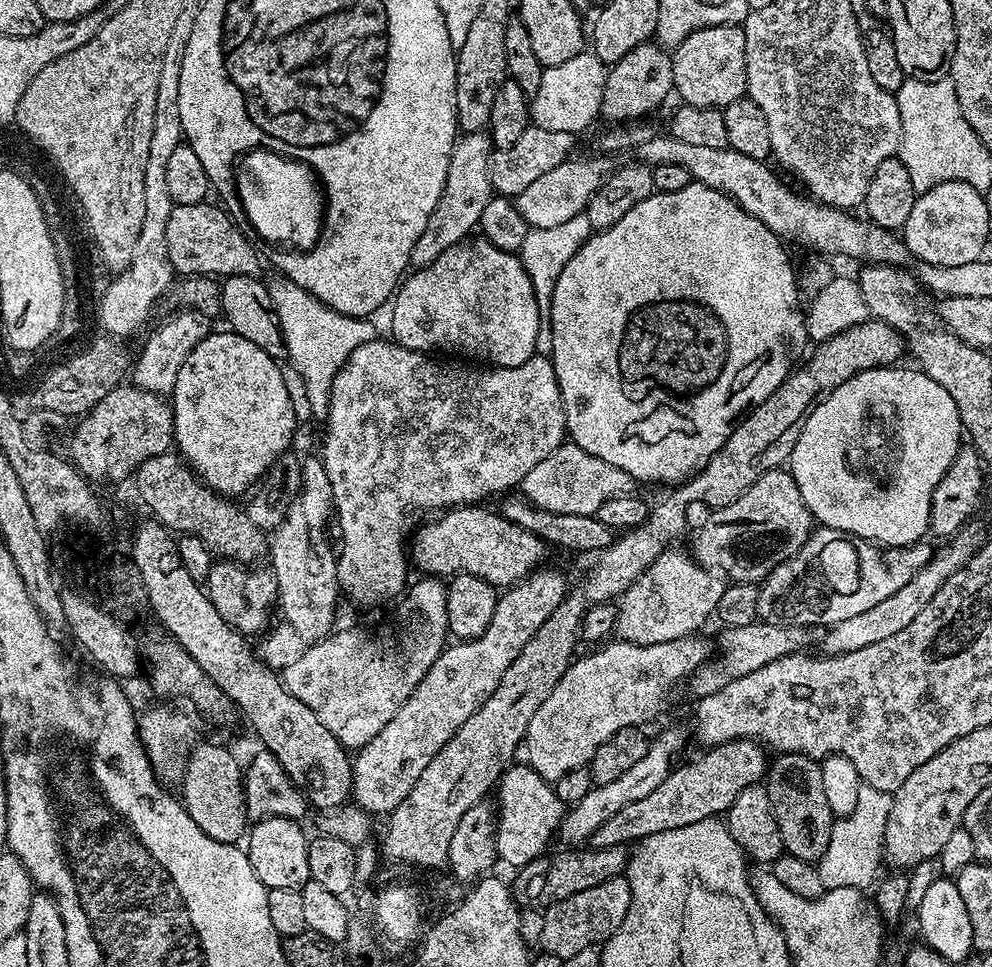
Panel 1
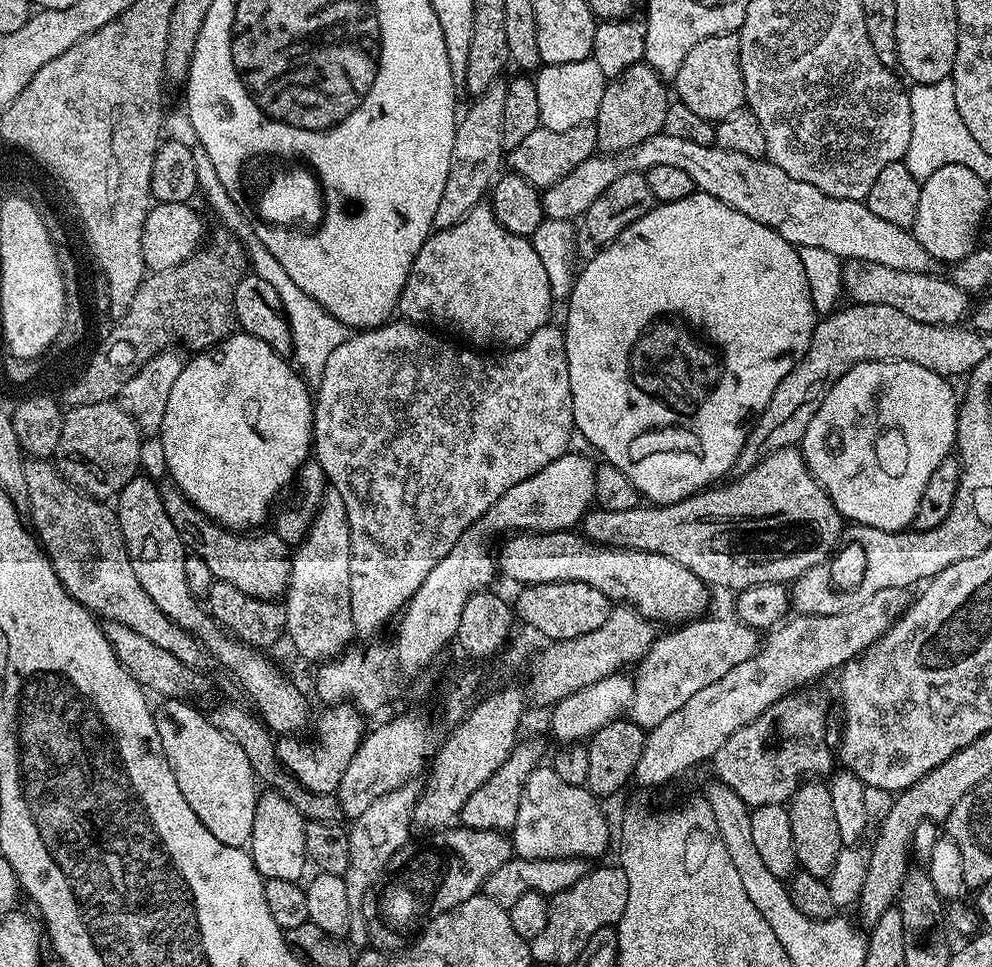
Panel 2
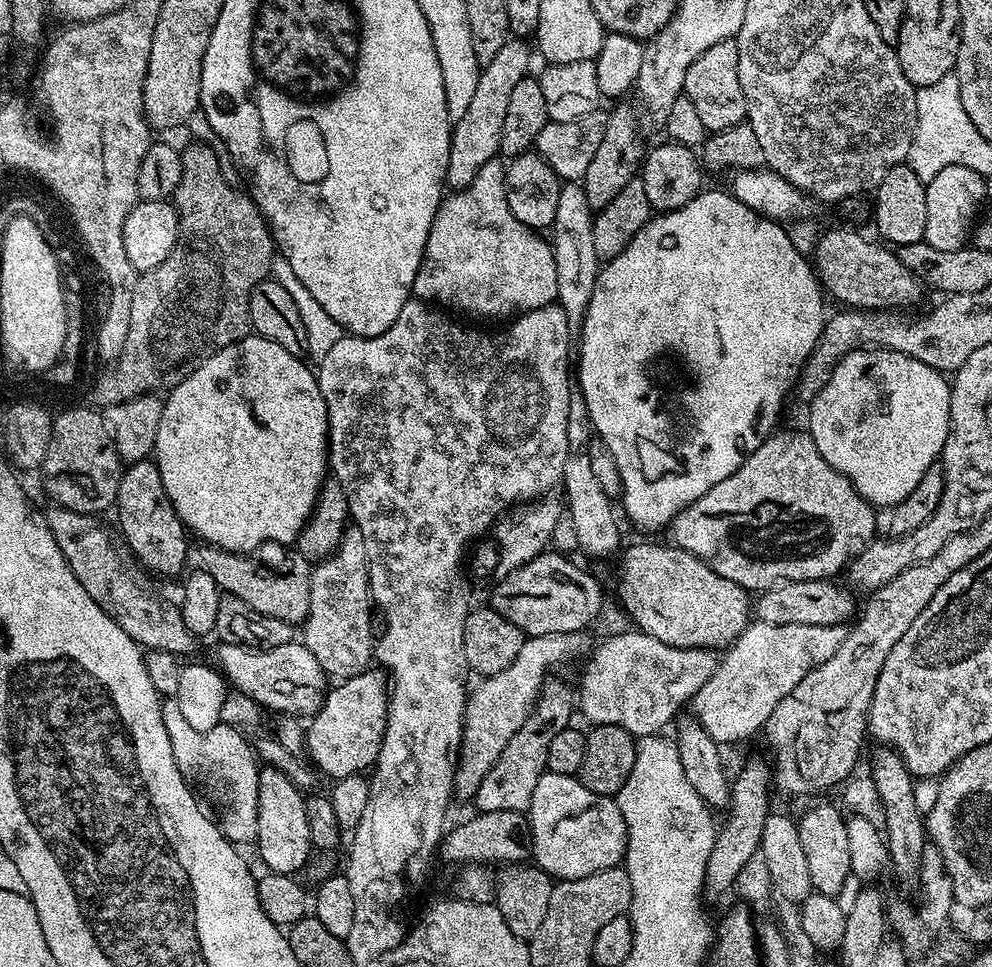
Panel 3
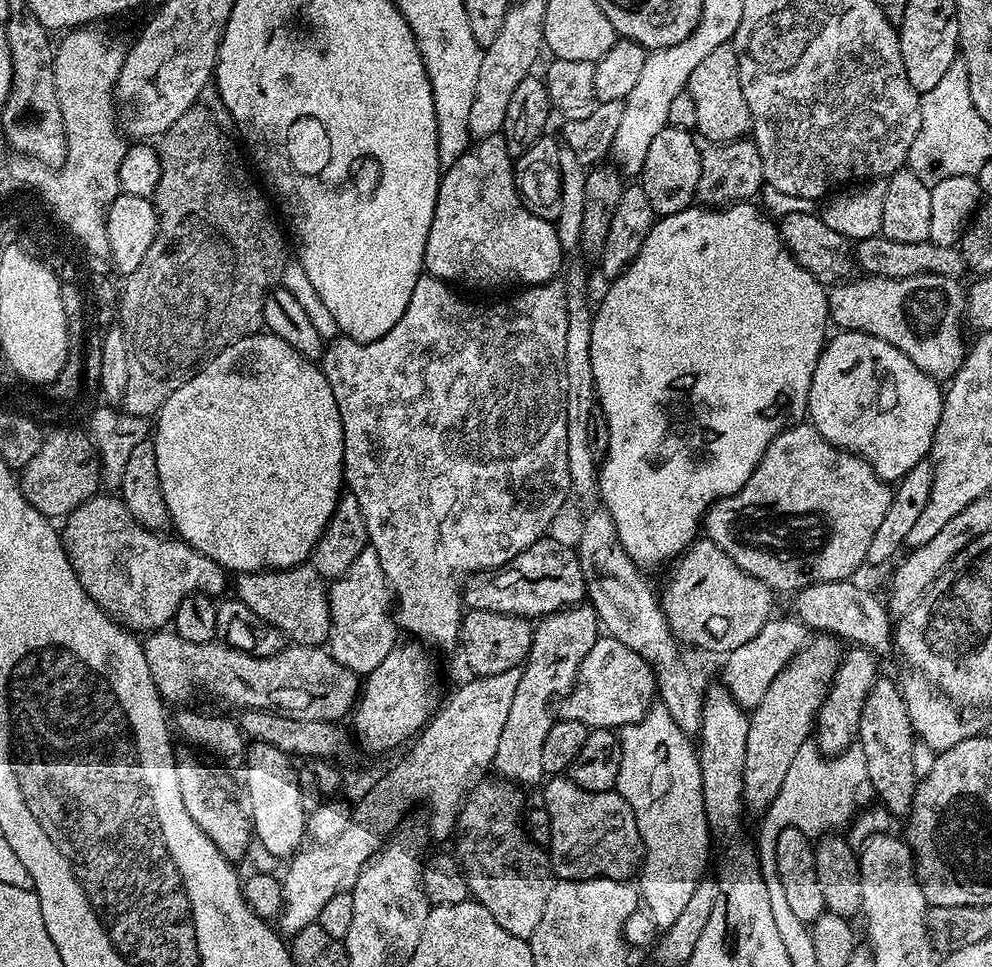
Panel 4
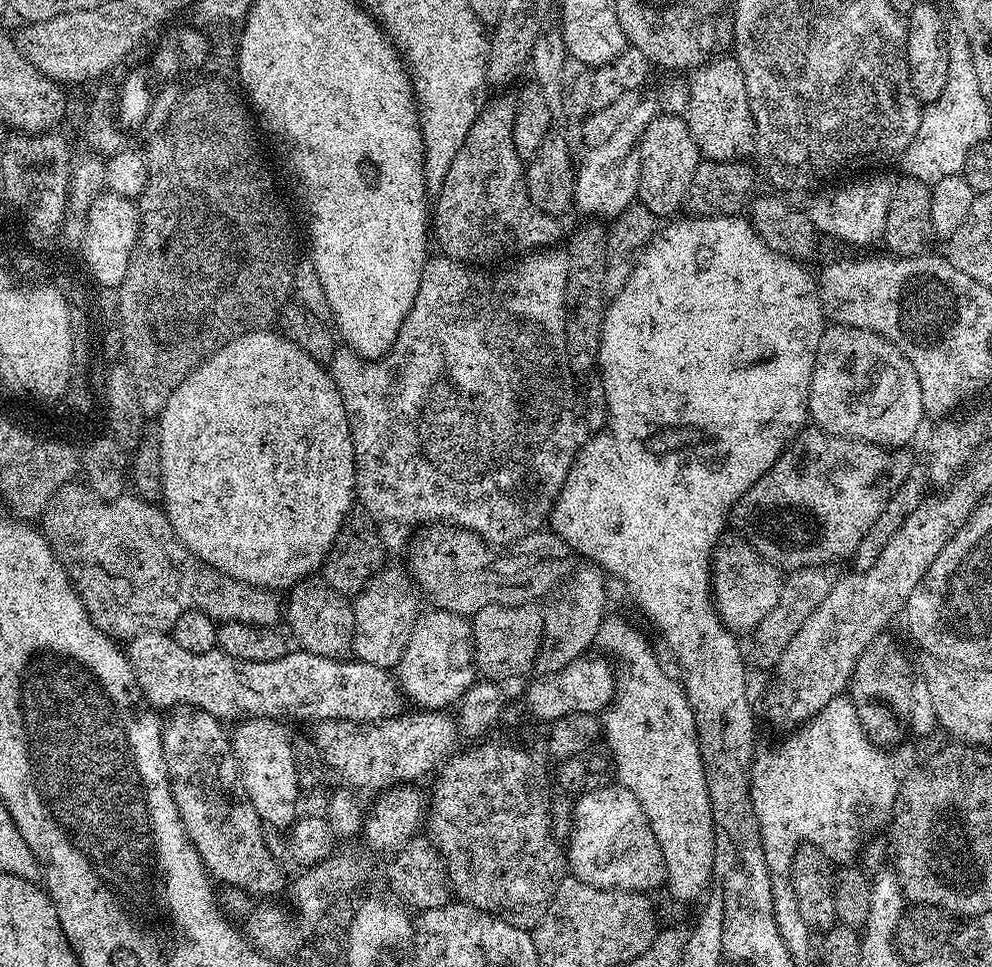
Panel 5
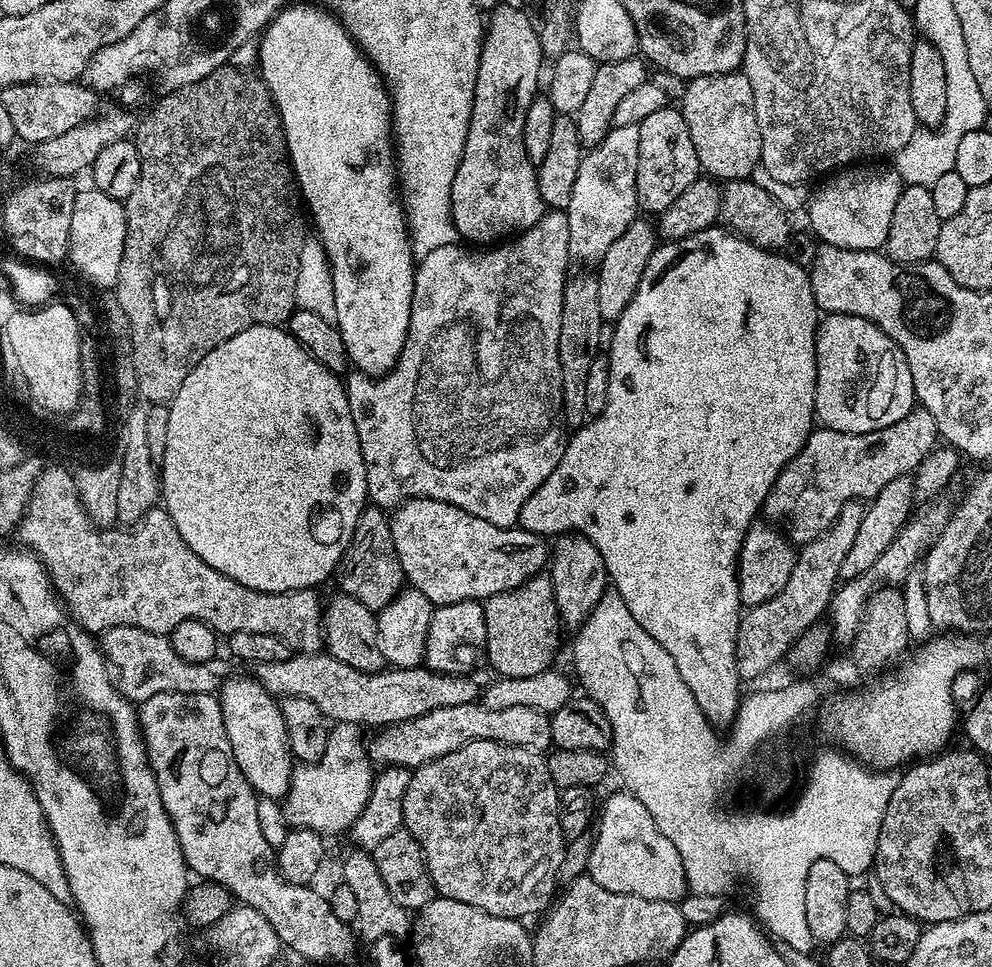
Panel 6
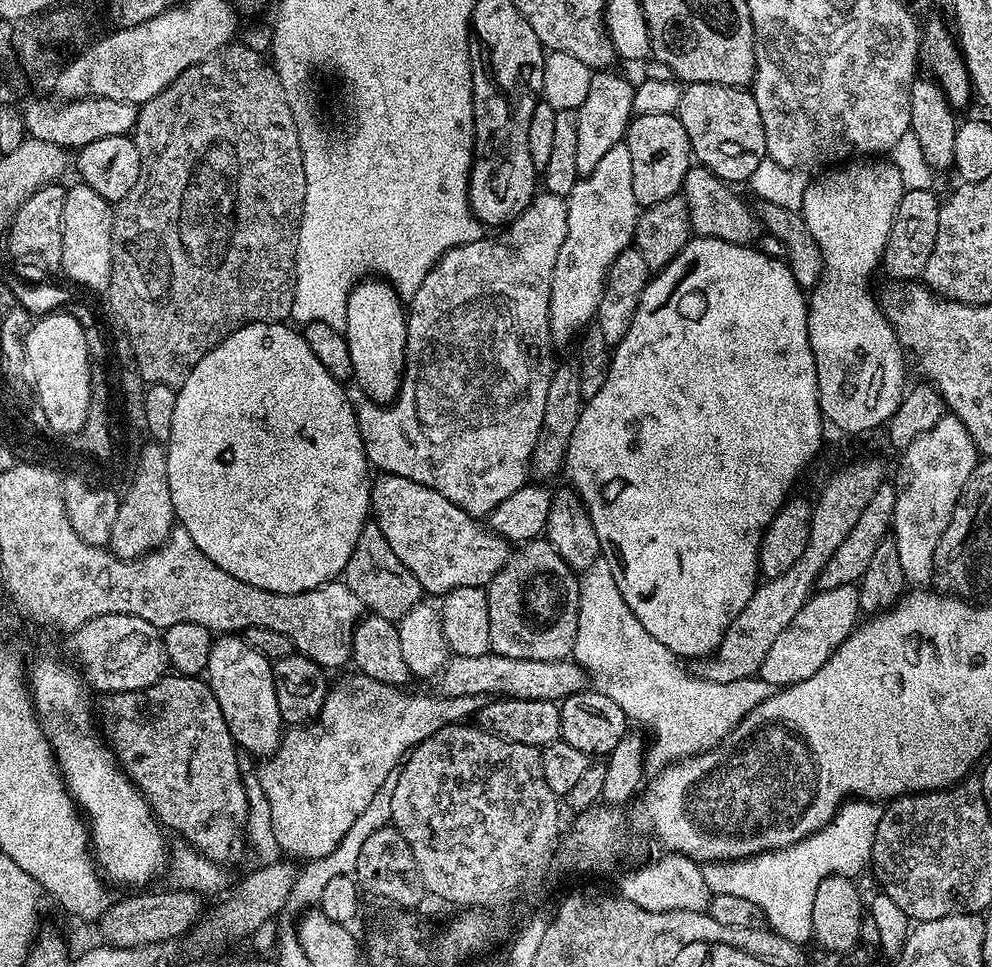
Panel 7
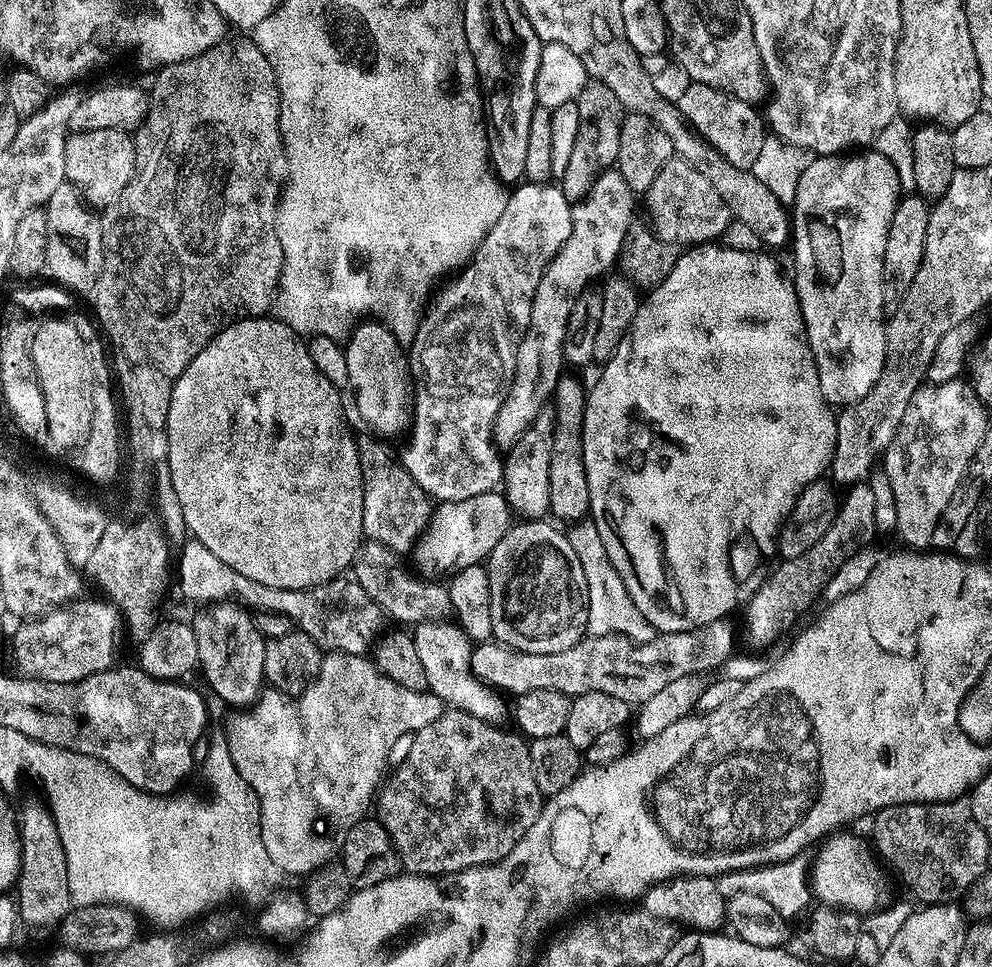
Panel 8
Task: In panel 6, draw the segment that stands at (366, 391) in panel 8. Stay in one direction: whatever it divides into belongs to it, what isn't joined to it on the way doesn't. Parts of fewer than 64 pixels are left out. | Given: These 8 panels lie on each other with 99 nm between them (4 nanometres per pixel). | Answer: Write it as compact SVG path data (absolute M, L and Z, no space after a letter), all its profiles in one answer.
M293 4L280 9L276 16L269 21L259 37L260 69L258 75L268 87L276 111L280 113L280 125L284 131L284 144L288 147L288 163L292 165L292 175L296 181L299 195L310 213L310 220L316 223L318 242L328 255L328 267L332 270L334 282L334 310L336 311L335 325L340 329L342 342L346 342L346 354L349 365L355 371L364 372L373 378L385 376L391 372L402 354L402 346L406 342L406 334L410 326L410 306L414 298L414 278L416 277L417 261L412 255L412 241L408 239L408 222L404 219L404 205L398 191L396 174L396 157L394 155L394 137L392 134L392 98L387 87L380 78L380 73L368 57L352 40L352 35L340 25L340 19L333 16L327 8L312 4Z

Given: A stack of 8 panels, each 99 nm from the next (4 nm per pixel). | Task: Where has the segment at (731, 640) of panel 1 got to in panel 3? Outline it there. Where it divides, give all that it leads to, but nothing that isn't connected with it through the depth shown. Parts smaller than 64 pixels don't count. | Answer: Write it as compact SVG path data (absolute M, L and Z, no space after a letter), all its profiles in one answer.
M631 630L632 632L620 632L608 637L604 642L600 643L591 651L587 659L587 666L584 670L582 680L580 682L580 692L578 688L578 708L591 721L591 725L616 725L622 726L624 730L637 738L642 736L655 736L665 731L664 727L675 718L680 712L680 707L687 705L693 696L698 694L698 690L702 690L702 686L706 686L706 682L714 674L718 663L718 656L715 651L708 648L686 648L680 649L678 646L668 646L665 642L660 642L658 638L654 638L649 633L639 630Z

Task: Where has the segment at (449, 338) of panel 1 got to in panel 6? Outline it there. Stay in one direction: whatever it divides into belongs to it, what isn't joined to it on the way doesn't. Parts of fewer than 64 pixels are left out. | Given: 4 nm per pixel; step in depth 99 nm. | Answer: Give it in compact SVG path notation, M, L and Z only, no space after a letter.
M502 2L491 9L484 29L484 41L480 47L478 74L472 99L472 117L468 137L454 182L450 186L450 210L452 224L461 241L472 246L492 246L505 238L511 238L534 226L544 217L546 206L536 185L536 165L530 162L526 146L522 146L522 126L526 126L526 110L530 102L541 91L540 67L546 64L543 48L540 46L537 25L520 8Z

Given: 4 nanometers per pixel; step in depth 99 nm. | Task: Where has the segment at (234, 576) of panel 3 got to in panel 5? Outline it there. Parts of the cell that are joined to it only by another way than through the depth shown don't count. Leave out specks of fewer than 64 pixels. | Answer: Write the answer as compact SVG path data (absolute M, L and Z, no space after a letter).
M313 574L300 580L286 596L286 624L291 639L296 640L303 651L335 660L347 657L352 651L354 634L353 601L336 592L324 580L323 575Z

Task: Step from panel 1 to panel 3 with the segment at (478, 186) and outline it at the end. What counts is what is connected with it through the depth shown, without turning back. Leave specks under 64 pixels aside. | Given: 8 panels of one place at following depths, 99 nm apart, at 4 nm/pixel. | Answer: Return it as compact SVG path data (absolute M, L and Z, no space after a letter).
M509 38L498 50L491 62L483 65L478 78L478 86L474 90L474 99L466 109L466 114L452 125L452 145L450 146L450 162L448 163L449 189L455 190L470 186L474 182L474 174L486 166L486 162L497 159L502 142L502 125L506 122L506 110L510 107L510 94L522 78L529 75L532 64L533 49L527 48L520 38Z

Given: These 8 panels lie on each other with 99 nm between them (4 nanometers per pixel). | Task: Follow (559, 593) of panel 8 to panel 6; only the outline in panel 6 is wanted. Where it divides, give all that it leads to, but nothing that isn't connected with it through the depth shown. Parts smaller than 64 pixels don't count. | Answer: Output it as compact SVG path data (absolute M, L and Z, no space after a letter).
M551 575L532 576L522 586L483 601L486 620L486 642L484 656L486 663L496 671L497 677L527 678L530 675L542 674L553 667L552 659L560 648L560 611L554 598L554 586Z

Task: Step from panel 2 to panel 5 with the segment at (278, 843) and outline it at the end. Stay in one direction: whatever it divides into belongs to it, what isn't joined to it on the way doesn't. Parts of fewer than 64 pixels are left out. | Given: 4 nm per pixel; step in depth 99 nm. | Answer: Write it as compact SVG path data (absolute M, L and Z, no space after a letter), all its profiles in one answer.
M249 716L241 719L231 729L230 739L234 758L242 778L242 786L258 810L258 818L269 829L291 829L298 819L296 807L300 804L302 793L298 786L298 770L292 749L293 737L283 728L279 719L271 716Z

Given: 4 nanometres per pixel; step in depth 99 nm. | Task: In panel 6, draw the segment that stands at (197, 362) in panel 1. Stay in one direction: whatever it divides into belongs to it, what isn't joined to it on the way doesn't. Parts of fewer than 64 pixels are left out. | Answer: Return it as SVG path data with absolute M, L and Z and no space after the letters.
M267 324L250 326L242 334L234 334L222 342L190 374L178 390L178 394L167 405L168 425L166 426L166 446L162 457L162 504L167 508L178 534L206 562L214 566L218 574L250 586L250 590L259 592L293 592L303 588L316 588L324 579L335 573L338 562L350 546L354 526L369 503L366 486L366 462L362 462L362 446L358 442L358 430L354 430L354 418L350 418L350 402L346 398L344 380L326 366L322 366L292 337L283 327Z

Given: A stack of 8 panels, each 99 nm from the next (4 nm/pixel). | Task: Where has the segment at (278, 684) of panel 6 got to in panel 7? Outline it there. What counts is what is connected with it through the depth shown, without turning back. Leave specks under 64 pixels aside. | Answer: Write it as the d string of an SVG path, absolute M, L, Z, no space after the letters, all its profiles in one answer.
M495 654L480 657L462 657L453 655L452 661L444 668L440 676L439 691L445 697L456 695L486 695L489 698L515 697L520 699L544 699L563 701L565 696L585 691L586 673L577 661L567 660L519 660Z

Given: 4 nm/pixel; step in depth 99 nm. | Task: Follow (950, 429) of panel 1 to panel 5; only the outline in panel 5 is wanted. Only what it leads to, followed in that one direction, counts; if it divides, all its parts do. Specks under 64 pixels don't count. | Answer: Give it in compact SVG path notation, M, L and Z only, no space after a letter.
M832 324L825 327L822 334L822 342L818 346L818 354L814 362L814 374L810 382L810 398L808 399L808 415L811 423L824 432L829 432L835 436L849 436L855 440L865 440L871 444L881 444L884 448L893 450L903 449L904 444L908 444L916 436L916 431L920 428L920 423L926 420L924 407L922 406L922 386L918 386L918 374L914 374L914 366L897 348L886 338L874 334L870 330L862 330L854 326L842 326L841 324Z

